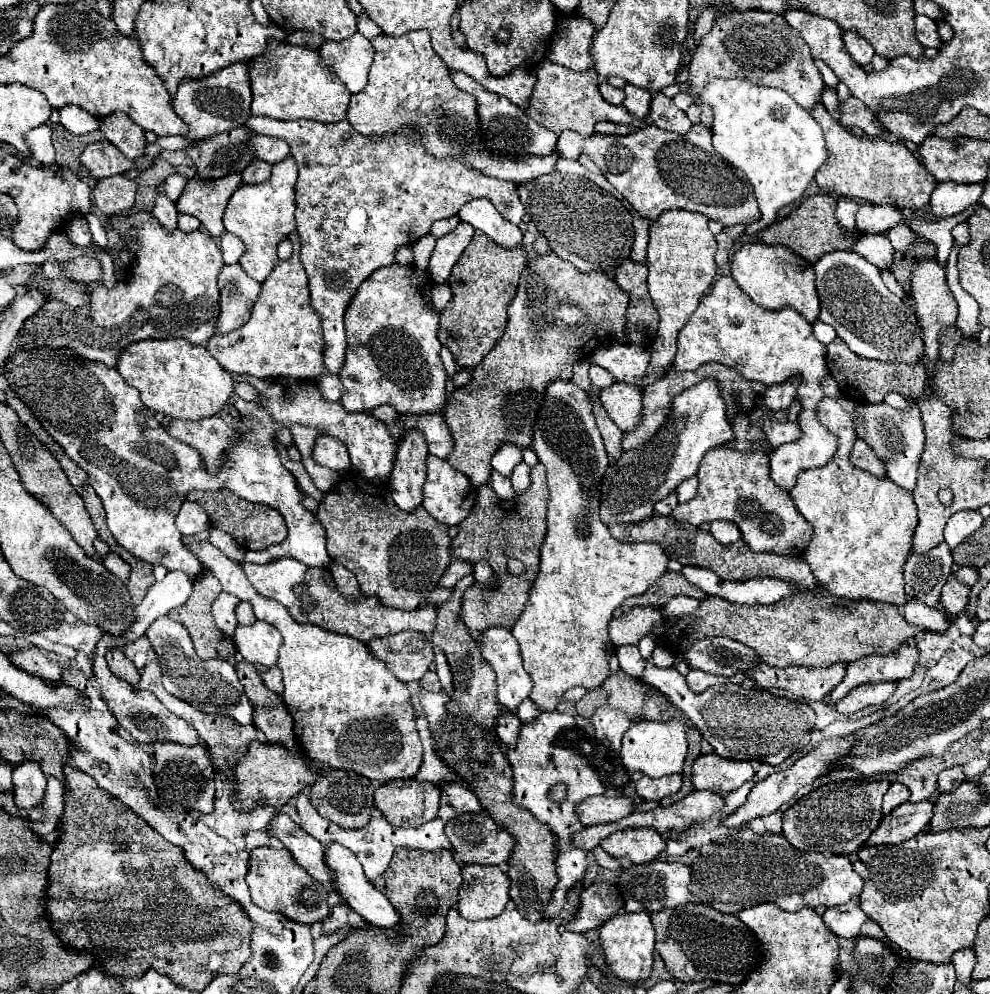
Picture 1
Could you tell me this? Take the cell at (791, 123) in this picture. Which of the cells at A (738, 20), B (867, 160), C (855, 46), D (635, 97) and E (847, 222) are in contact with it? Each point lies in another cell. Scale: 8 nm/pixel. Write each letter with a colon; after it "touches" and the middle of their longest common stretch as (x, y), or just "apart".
A: touches (752, 83)
B: touches (824, 141)
C: apart
D: apart
E: apart

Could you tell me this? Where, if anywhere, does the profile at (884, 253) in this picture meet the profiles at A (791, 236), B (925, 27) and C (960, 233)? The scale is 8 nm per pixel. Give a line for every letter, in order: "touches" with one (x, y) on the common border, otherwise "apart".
A: touches (854, 242)
B: apart
C: apart

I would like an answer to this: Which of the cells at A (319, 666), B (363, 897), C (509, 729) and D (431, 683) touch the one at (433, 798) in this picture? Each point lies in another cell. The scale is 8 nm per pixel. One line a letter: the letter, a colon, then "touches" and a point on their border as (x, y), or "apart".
A: touches (387, 781)
B: apart
C: apart
D: apart

